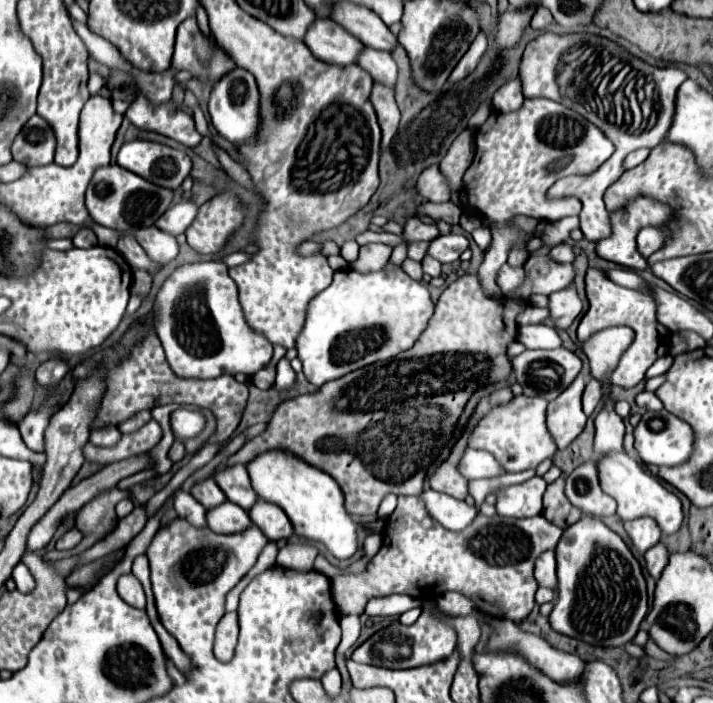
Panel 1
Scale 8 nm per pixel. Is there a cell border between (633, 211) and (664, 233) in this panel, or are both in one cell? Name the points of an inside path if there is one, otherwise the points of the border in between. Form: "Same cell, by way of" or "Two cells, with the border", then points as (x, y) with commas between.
Two cells, with the border (647, 259), (645, 259), (637, 249), (637, 235), (640, 233), (640, 230), (643, 227), (661, 227), (663, 225), (666, 225)

